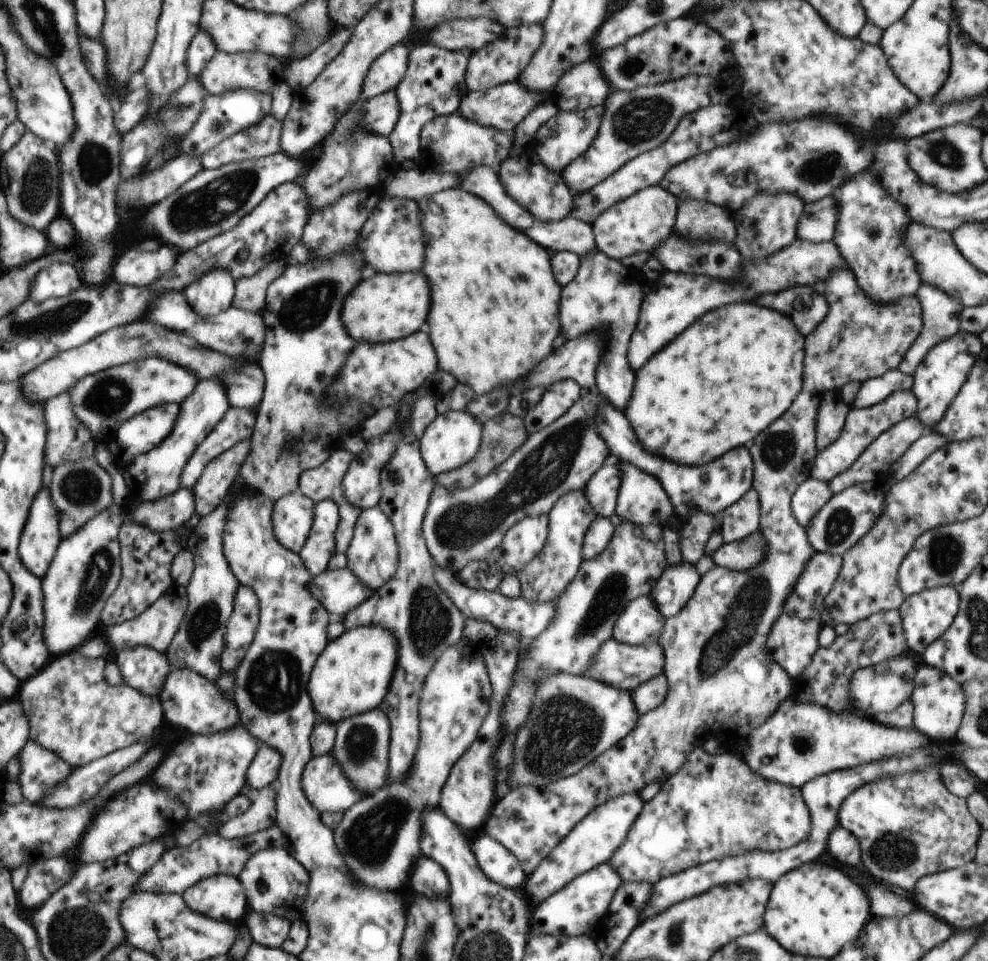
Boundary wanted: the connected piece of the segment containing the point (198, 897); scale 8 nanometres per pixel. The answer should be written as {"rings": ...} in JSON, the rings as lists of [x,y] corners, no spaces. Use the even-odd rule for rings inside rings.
{"rings":[[[214,875],[199,880],[182,895],[193,911],[211,919],[236,924],[248,914],[246,888],[235,875]]]}

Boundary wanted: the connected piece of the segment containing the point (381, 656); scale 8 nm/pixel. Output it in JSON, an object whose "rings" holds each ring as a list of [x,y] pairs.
{"rings":[[[368,625],[344,631],[336,640],[329,641],[323,653],[316,659],[307,684],[308,696],[315,714],[332,724],[338,724],[344,719],[364,714],[380,706],[384,696],[388,694],[389,684],[392,680],[397,663],[395,636],[385,628],[378,625]]]}

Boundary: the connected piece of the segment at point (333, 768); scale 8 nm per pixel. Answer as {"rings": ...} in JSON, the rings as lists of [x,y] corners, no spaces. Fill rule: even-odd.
{"rings":[[[330,755],[312,757],[301,776],[303,793],[319,814],[344,812],[366,797],[343,776],[336,759]]]}

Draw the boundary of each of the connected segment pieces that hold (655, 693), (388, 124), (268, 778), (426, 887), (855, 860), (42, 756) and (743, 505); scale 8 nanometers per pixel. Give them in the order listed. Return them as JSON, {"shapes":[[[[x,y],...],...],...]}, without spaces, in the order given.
{"shapes":[[[[664,673],[647,680],[634,690],[631,690],[633,704],[639,715],[657,709],[669,691],[668,679]]],[[[395,89],[368,99],[363,112],[364,130],[389,137],[395,129],[400,114]]],[[[257,739],[257,751],[246,771],[246,783],[258,791],[265,786],[277,783],[281,760],[281,754],[264,741]]],[[[420,858],[414,866],[414,872],[410,876],[410,886],[428,898],[440,898],[446,900],[450,894],[450,882],[446,872],[440,864],[436,864],[430,858]]],[[[837,826],[828,837],[827,852],[841,864],[861,870],[859,840],[844,827]]],[[[31,738],[17,754],[22,763],[19,784],[26,802],[40,804],[51,790],[60,786],[72,774],[73,767],[60,755],[45,749]]],[[[752,487],[740,500],[724,509],[720,531],[724,543],[738,542],[759,530],[760,503],[758,492]]]]}

